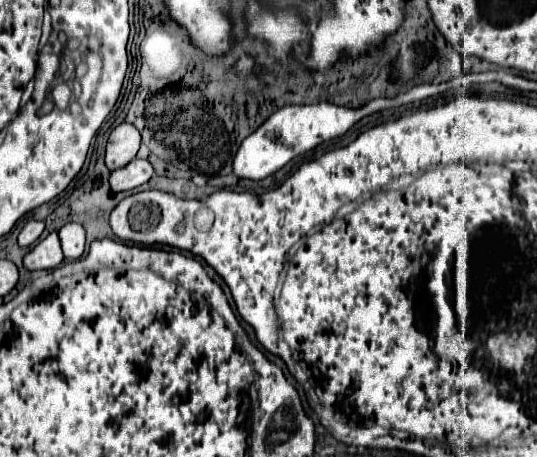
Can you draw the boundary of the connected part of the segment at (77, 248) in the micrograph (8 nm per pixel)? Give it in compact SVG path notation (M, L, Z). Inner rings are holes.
M69 222L59 230L61 248L67 260L77 260L85 250L85 230L81 224Z

